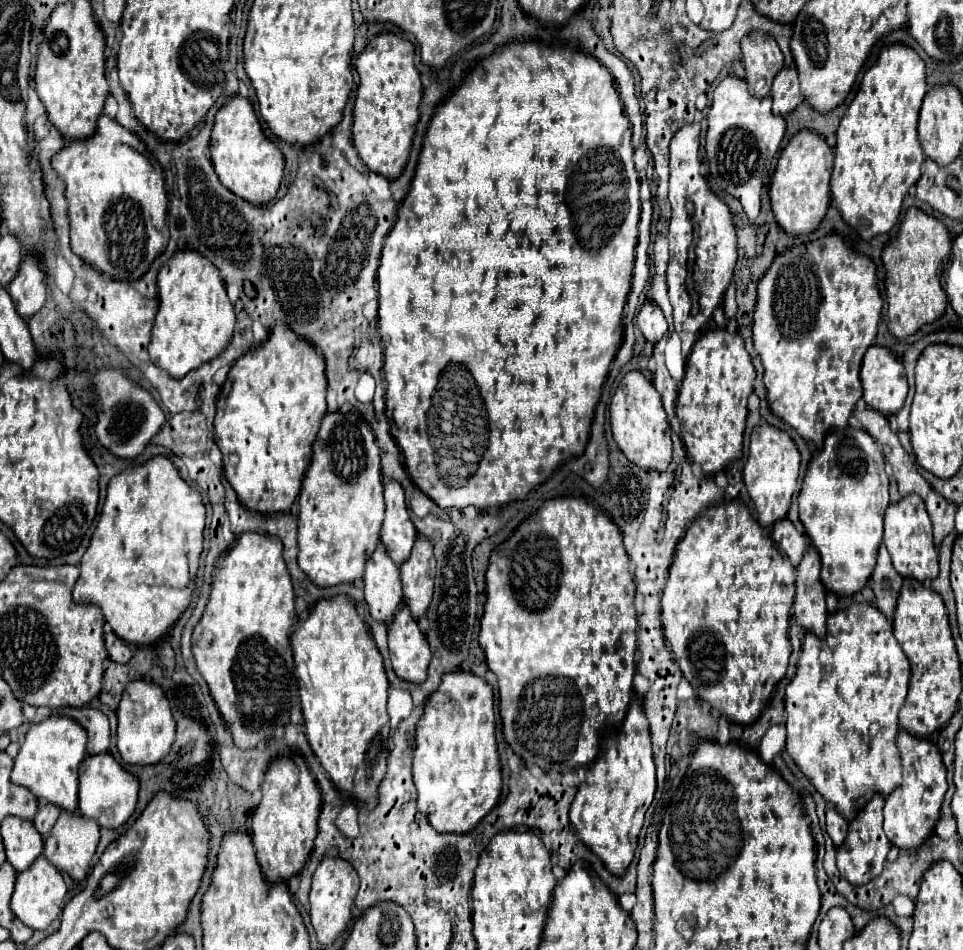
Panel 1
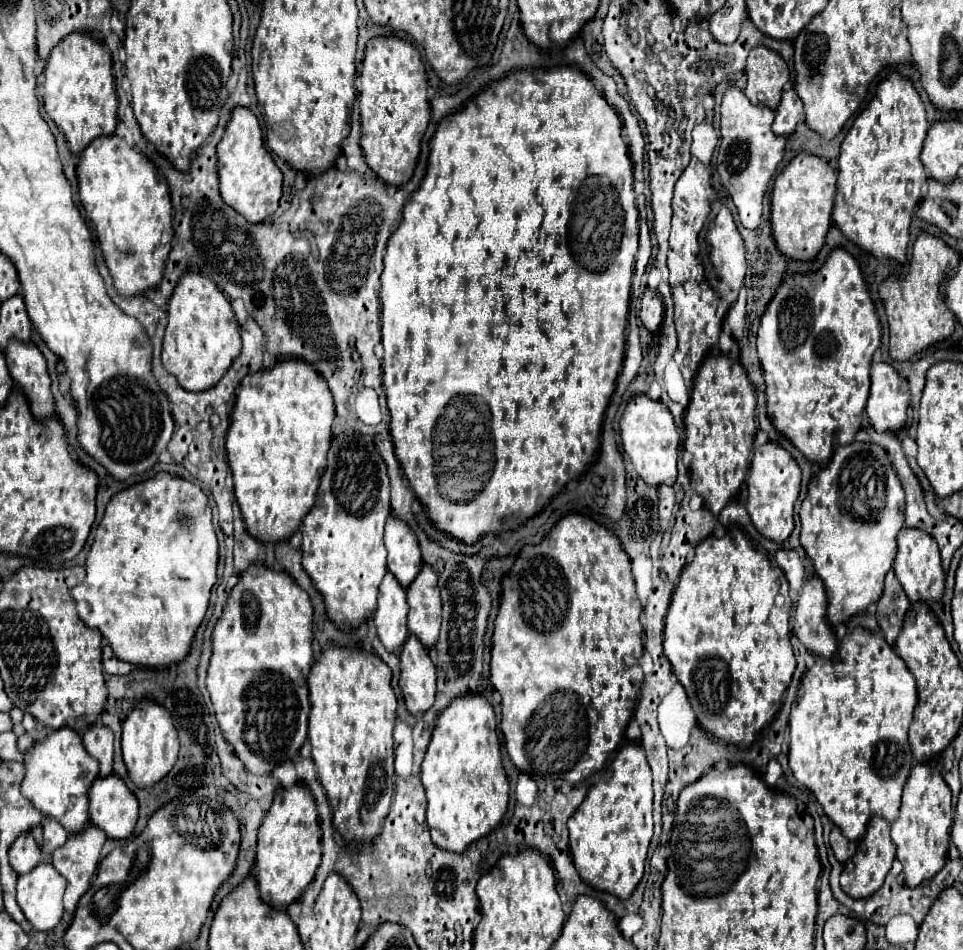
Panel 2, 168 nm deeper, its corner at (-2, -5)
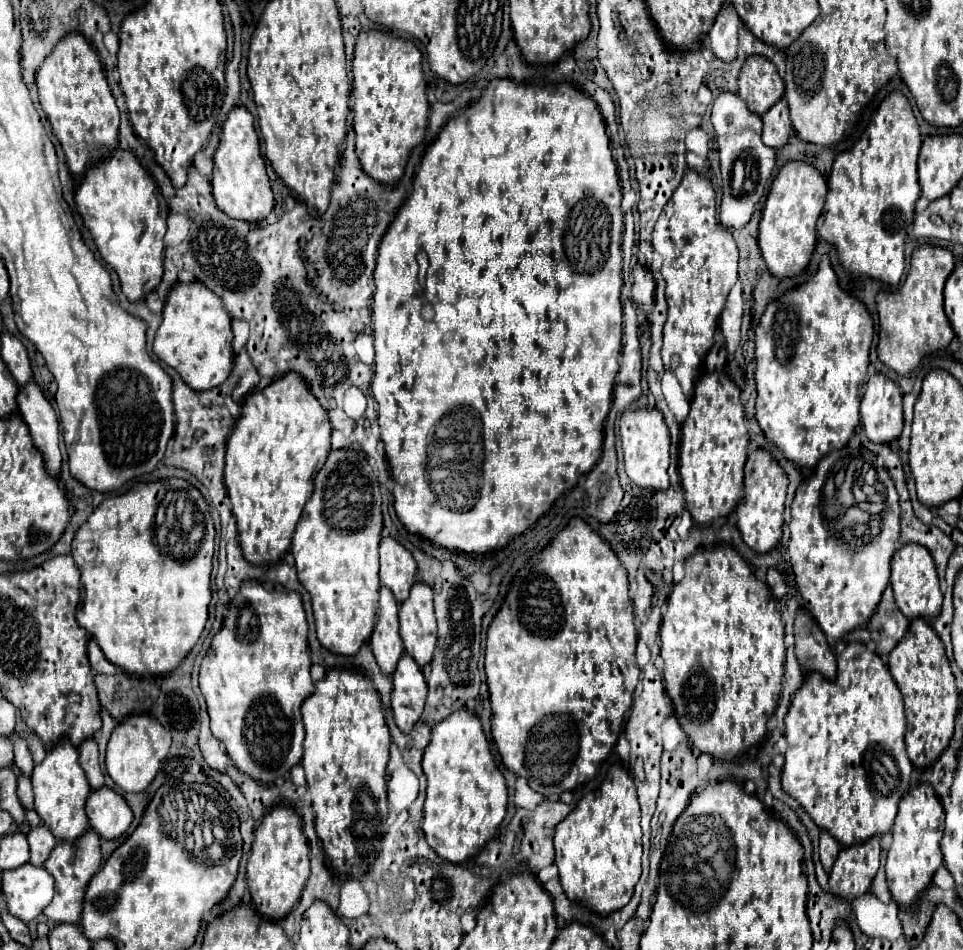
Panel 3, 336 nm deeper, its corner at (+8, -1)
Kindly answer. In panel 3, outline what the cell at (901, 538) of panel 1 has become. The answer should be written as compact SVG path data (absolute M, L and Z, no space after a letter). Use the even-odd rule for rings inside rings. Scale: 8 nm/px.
M909 542L905 546L901 546L893 558L891 558L891 586L895 592L895 602L897 608L909 618L919 618L919 616L937 616L937 612L941 610L941 602L943 602L943 594L939 588L939 578L937 572L933 568L933 558L929 556L927 548L915 542Z

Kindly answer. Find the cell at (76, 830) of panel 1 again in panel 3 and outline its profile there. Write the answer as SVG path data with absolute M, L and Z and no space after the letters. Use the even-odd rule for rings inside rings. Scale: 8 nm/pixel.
M87 830L85 836L81 836L77 840L77 844L69 844L65 840L61 840L53 852L49 854L49 860L45 862L45 868L53 874L55 878L55 896L51 900L51 904L45 908L45 916L57 924L63 922L71 922L77 924L79 916L81 916L81 904L83 904L83 892L87 882L91 880L91 876L101 868L101 850L99 850L99 836L95 830Z

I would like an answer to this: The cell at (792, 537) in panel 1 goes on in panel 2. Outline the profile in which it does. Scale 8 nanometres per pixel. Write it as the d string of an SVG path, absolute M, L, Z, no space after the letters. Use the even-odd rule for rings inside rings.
M779 550L775 554L775 562L779 568L783 568L783 574L787 576L789 588L797 592L803 584L803 562L795 550Z

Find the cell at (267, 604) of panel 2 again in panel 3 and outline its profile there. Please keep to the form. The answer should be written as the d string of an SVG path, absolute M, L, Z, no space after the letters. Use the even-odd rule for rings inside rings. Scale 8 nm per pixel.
M257 580L243 582L229 604L221 630L213 636L211 648L201 662L199 686L211 716L213 736L225 744L233 764L257 782L277 782L301 760L305 732L299 708L313 692L309 664L307 620L301 596L295 590L279 590L277 594Z

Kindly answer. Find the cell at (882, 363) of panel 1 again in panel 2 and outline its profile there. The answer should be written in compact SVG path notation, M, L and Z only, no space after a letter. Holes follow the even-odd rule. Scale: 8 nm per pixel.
M885 362L871 366L871 394L865 412L877 432L899 432L907 424L909 384Z

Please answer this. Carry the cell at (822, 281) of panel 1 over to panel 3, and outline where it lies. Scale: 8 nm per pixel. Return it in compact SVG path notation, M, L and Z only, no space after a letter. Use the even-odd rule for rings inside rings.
M829 256L821 258L817 272L809 282L785 292L767 304L755 328L755 382L757 404L755 418L767 440L795 464L813 468L829 452L843 448L859 424L859 402L867 380L869 348L873 342L873 318L865 304L847 294L837 280Z

